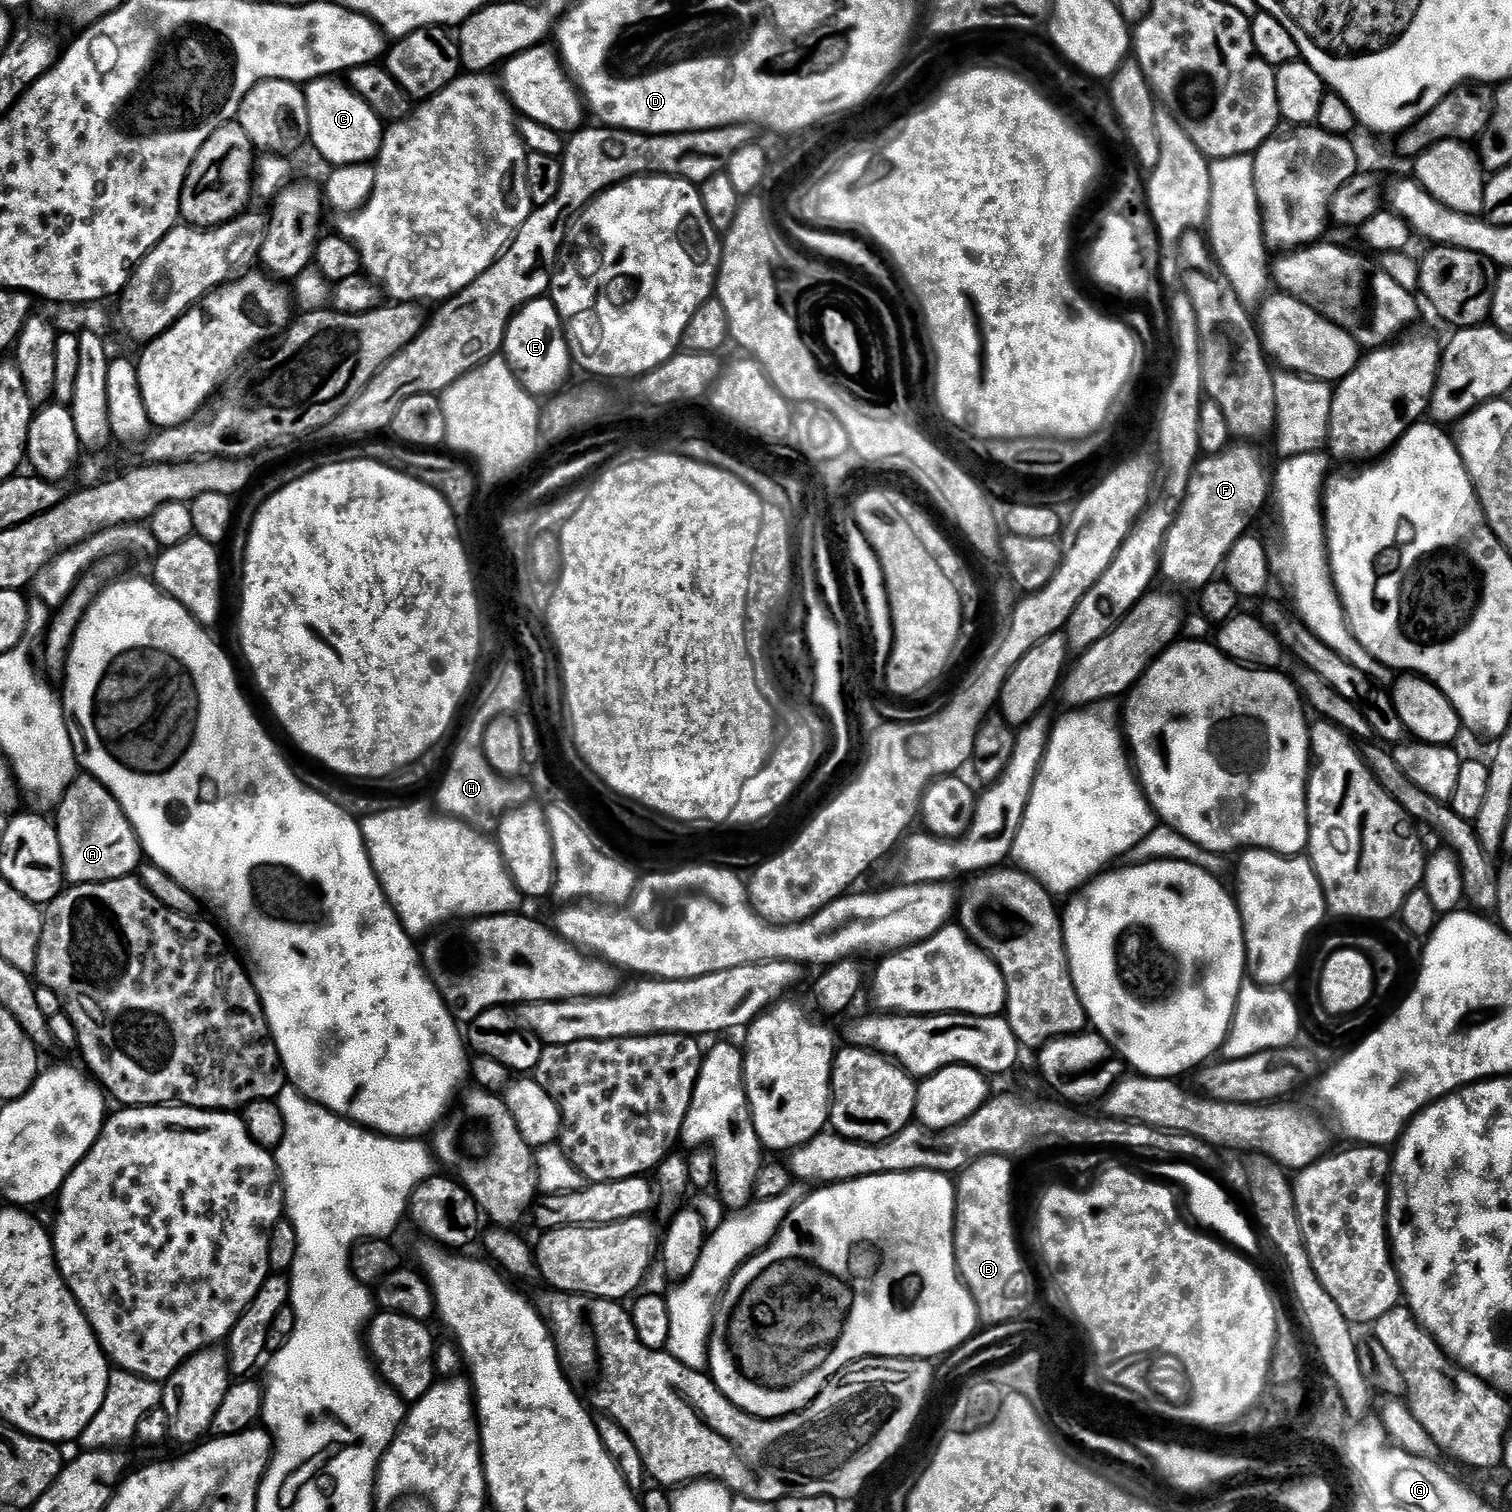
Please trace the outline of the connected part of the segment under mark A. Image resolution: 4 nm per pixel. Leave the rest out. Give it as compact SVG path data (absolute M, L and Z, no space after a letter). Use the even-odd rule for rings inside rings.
M77 775L55 809L54 823L62 846L64 879L69 885L117 880L133 875L142 863L140 840L122 806L102 782L90 775Z

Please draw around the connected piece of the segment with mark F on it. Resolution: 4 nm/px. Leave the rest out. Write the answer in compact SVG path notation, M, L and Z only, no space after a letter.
M1232 442L1220 452L1213 452L1197 459L1196 467L1188 483L1188 497L1176 515L1176 520L1164 539L1164 548L1160 551L1162 561L1162 576L1172 584L1189 584L1193 590L1199 590L1217 579L1223 569L1224 559L1234 542L1249 531L1252 519L1264 508L1264 503L1270 500L1270 472L1264 469L1264 460L1256 448L1251 448L1248 442Z

